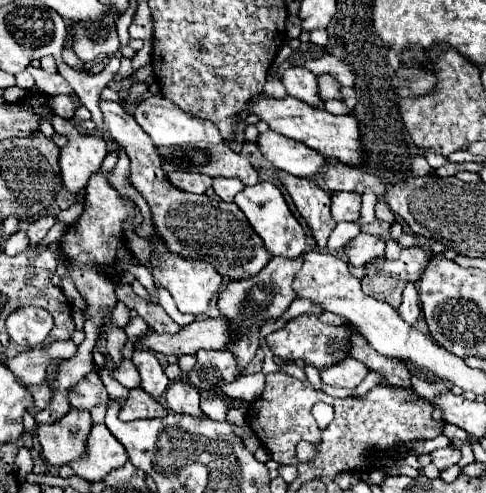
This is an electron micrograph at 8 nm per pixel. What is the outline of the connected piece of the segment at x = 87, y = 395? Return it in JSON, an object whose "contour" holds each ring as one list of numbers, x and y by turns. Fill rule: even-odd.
{"contour":[[90,371,78,385,74,385,70,389,70,405,74,409,92,409,94,405,102,403,108,399,108,393,98,377,96,371]]}

